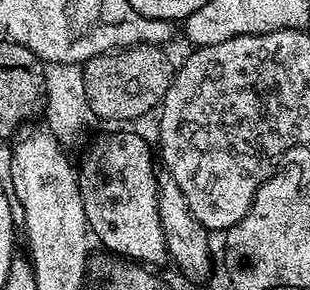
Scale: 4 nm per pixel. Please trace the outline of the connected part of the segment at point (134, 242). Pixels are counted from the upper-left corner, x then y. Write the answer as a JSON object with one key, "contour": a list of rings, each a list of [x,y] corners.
{"contour":[[[107,132],[97,137],[83,165],[78,165],[77,175],[87,227],[94,239],[96,236],[116,257],[143,266],[168,263],[165,234],[157,218],[157,160],[145,137],[135,132]]]}

